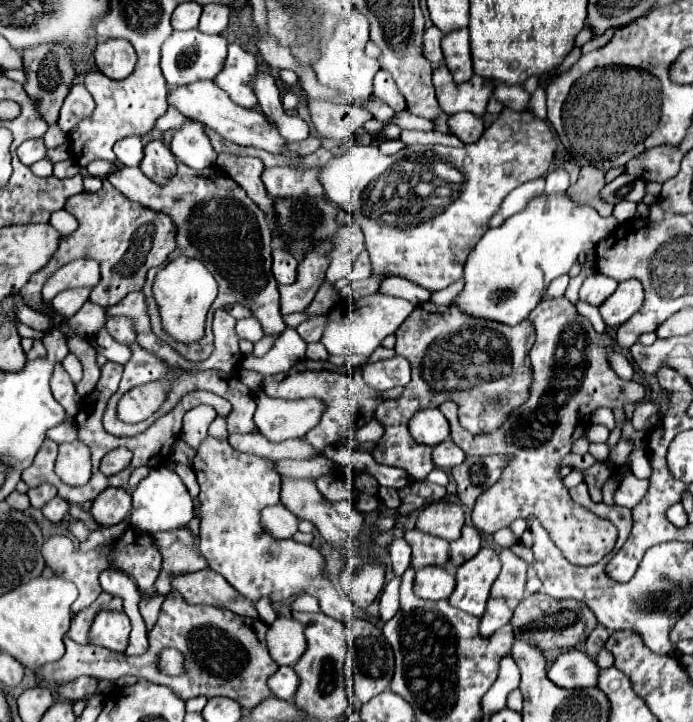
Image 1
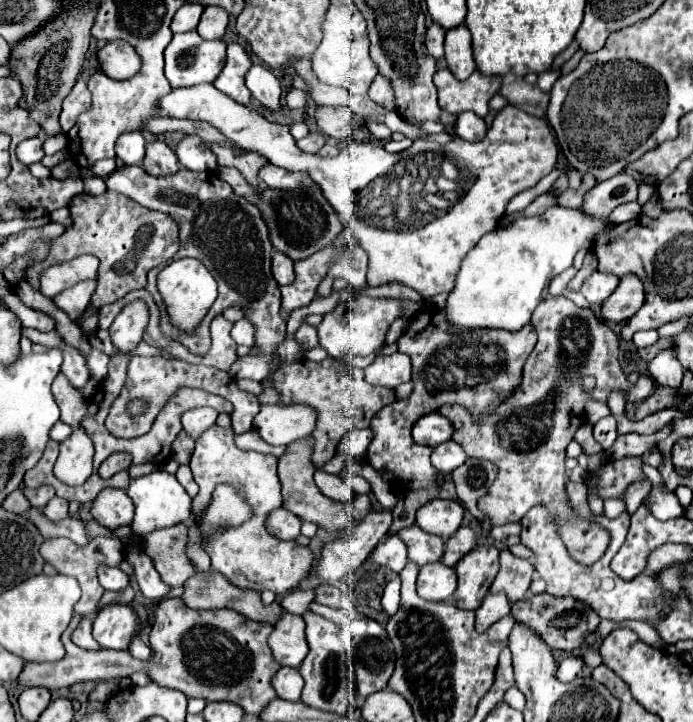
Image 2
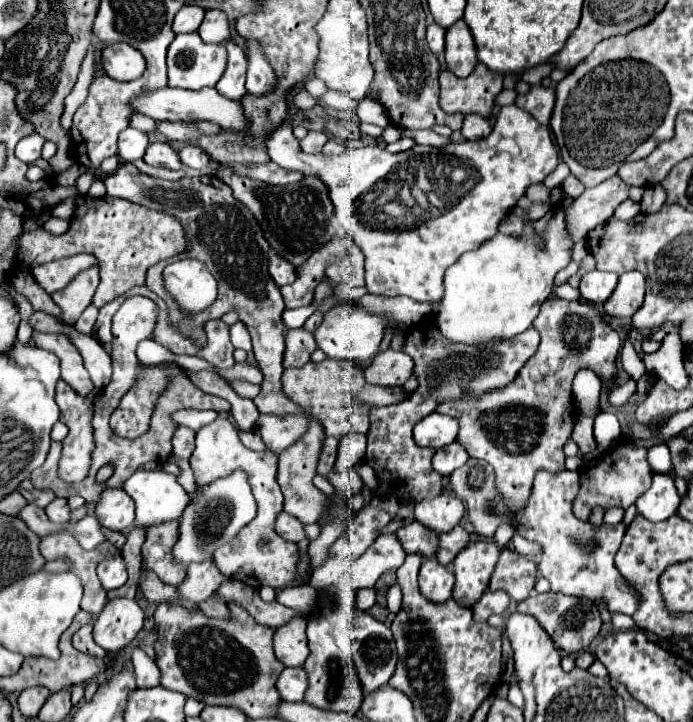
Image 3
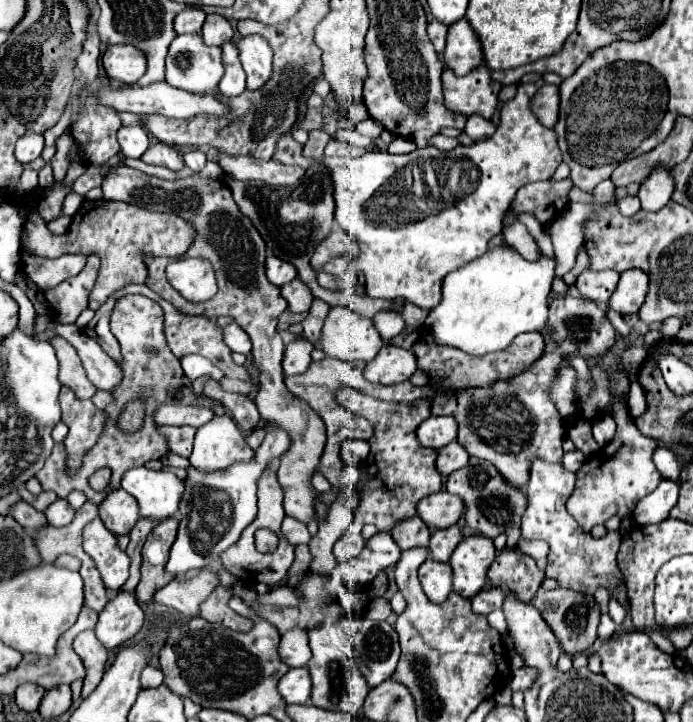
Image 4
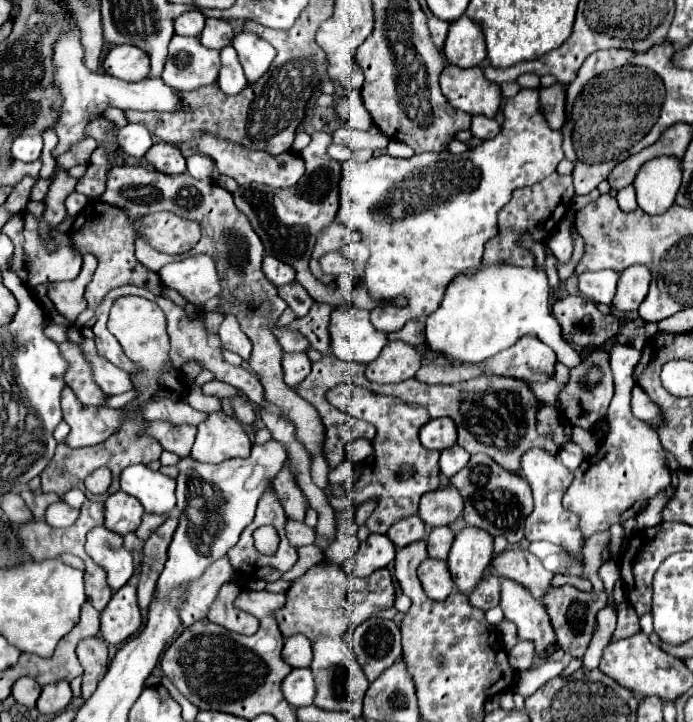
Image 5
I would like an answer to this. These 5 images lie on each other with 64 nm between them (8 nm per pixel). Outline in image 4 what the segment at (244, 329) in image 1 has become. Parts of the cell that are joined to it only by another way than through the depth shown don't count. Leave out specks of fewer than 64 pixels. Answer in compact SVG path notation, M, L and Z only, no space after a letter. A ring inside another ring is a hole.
M230 322L228 326L224 326L222 336L224 336L224 342L230 346L232 352L250 354L250 338L236 322Z

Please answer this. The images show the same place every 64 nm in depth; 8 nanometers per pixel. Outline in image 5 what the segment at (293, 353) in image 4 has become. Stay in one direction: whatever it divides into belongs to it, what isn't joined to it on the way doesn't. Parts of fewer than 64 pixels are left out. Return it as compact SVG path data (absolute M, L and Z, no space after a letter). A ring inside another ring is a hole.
M306 352L302 354L284 354L282 358L282 368L284 368L284 382L290 388L296 388L308 374L310 374L310 360Z

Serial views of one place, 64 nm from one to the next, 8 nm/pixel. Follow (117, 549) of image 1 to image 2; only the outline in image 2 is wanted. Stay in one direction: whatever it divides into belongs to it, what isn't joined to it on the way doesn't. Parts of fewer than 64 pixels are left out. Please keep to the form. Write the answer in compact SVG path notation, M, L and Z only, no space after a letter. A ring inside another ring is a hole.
M130 544L124 552L126 552L128 560L134 564L134 576L136 576L136 582L138 582L142 594L152 602L162 600L170 592L170 586L166 586L160 580L160 574L154 570L152 560L144 554L140 544Z

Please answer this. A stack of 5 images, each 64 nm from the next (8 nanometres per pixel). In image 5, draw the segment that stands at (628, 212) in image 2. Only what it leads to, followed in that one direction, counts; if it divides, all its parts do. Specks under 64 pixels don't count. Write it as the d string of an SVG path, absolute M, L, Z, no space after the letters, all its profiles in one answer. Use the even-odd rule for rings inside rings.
M632 186L622 188L622 190L618 192L616 200L618 200L618 204L620 204L620 208L622 208L624 212L632 212L632 210L638 208L638 204L636 204L636 196L634 196L634 188L632 188Z

